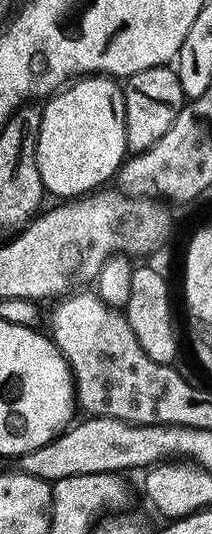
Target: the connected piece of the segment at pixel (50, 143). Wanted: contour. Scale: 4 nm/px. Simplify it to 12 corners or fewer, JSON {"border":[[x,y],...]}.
{"border":[[81,76],[43,103],[49,195],[117,177],[127,152],[117,79]]}

